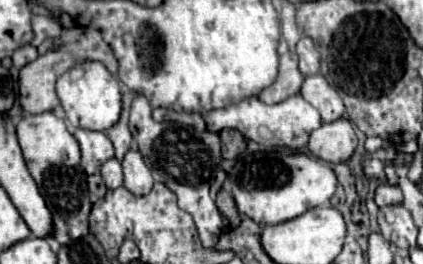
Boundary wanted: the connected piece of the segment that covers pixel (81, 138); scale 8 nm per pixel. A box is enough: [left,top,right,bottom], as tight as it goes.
[74,129,114,175]

